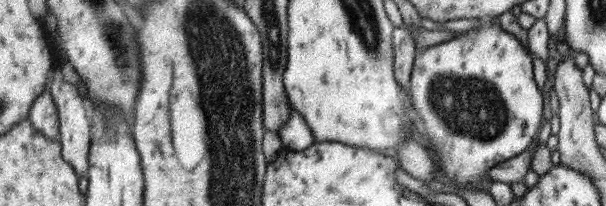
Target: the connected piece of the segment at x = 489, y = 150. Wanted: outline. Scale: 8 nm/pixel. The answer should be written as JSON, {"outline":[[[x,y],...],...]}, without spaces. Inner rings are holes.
{"outline":[[[494,19],[489,21],[461,35],[450,36],[450,40],[420,48],[409,74],[407,97],[416,128],[429,140],[429,150],[438,158],[439,172],[459,188],[480,188],[484,182],[493,182],[487,175],[489,168],[525,151],[528,144],[532,144],[547,110],[545,96],[532,77],[530,52],[516,36],[504,32]]]}

